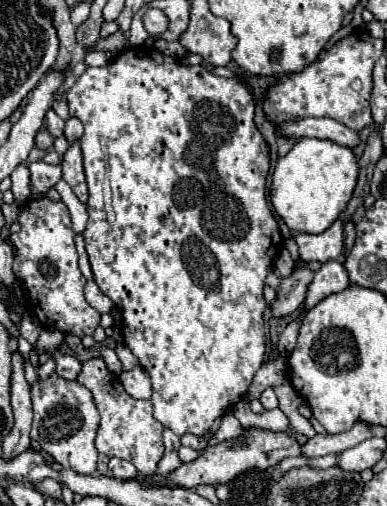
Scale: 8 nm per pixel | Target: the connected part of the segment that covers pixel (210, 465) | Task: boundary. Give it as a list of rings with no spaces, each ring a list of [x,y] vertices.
[[[247,429],[241,437],[231,439],[231,441],[223,441],[219,445],[207,447],[199,459],[191,461],[191,463],[183,463],[179,469],[175,469],[169,475],[167,485],[169,487],[197,487],[201,483],[207,485],[219,485],[219,483],[229,483],[233,477],[237,477],[239,473],[247,471],[247,469],[267,469],[267,467],[275,467],[279,461],[283,461],[285,457],[297,457],[299,455],[299,443],[291,437],[287,437],[287,433],[273,433],[273,431],[265,431],[265,429]]]

